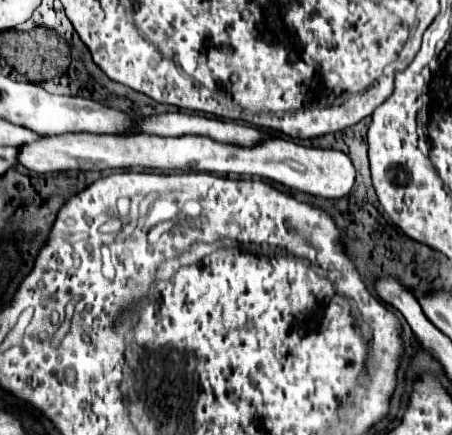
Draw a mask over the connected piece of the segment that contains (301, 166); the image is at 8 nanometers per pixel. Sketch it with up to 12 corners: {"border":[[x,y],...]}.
{"border":[[41,136],[19,146],[35,174],[145,166],[259,176],[343,198],[339,150],[283,138]]}

